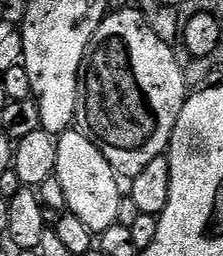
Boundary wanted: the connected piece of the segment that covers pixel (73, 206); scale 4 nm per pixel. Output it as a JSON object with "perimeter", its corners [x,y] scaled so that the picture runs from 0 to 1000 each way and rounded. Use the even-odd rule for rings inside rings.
{"perimeter":[[[314,508],[256,535],[251,703],[283,727],[283,773],[305,824],[336,836],[422,914],[448,914],[520,879],[543,844],[543,719],[520,672],[462,602],[359,508]]]}

